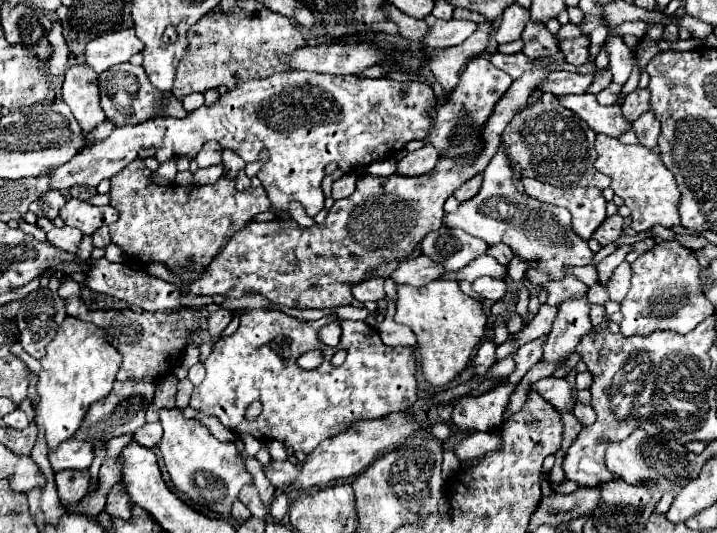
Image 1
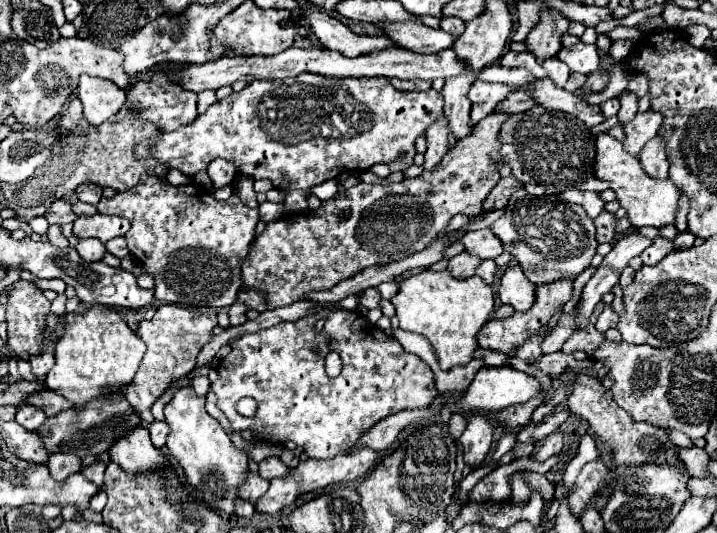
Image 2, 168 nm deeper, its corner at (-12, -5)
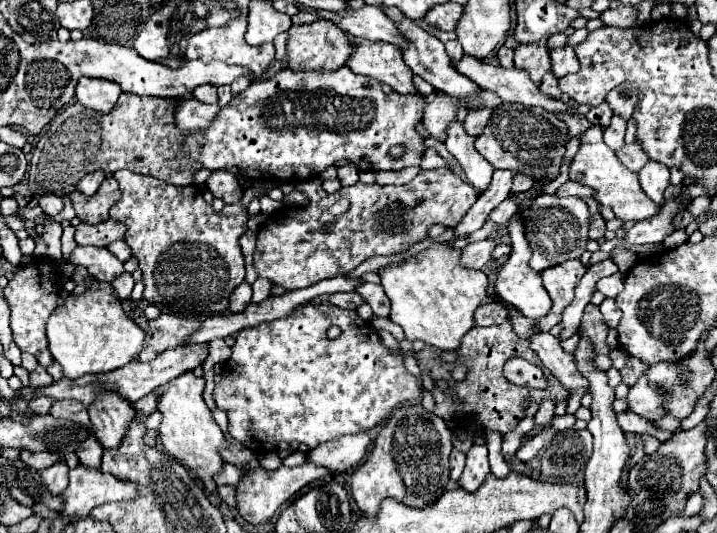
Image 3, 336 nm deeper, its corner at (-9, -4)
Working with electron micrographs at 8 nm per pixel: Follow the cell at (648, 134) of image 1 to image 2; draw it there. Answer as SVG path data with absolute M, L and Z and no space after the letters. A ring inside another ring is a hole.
M658 136L652 138L652 142L648 142L648 146L644 146L644 150L640 152L640 164L648 176L658 180L668 178L668 160L664 152L664 142L660 142Z

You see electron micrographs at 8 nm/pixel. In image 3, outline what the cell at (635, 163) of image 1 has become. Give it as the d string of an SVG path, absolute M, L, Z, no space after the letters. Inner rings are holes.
M595 125L589 127L581 135L581 147L569 167L569 179L577 181L581 185L593 187L597 193L595 199L599 201L599 205L609 205L613 209L615 217L619 217L621 221L643 221L643 219L653 217L661 209L659 205L649 201L645 191L639 187L637 173L629 173L629 169L625 169L625 165L621 165L621 161L617 161L615 151L609 149L603 141L603 129L595 127Z

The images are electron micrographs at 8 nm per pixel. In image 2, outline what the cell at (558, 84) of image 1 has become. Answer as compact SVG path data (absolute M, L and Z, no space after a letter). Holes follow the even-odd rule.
M514 90L514 92L510 92L510 94L496 106L496 112L516 114L516 112L530 110L532 104L536 104L536 102L532 102L532 98L528 98L528 92L526 92L526 90Z

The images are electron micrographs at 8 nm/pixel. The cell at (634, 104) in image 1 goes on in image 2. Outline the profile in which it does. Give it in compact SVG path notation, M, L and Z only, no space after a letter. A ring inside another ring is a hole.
M648 110L644 114L636 114L636 118L624 126L624 134L626 134L626 138L622 142L624 150L632 156L638 156L640 150L644 148L644 144L658 134L660 126L662 126L660 114L656 114L652 110Z

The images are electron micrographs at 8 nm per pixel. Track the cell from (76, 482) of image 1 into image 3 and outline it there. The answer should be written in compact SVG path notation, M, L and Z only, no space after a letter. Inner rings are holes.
M93 435L87 441L83 441L77 449L77 457L81 465L85 465L87 469L101 469L101 455L103 455L103 447L95 441Z

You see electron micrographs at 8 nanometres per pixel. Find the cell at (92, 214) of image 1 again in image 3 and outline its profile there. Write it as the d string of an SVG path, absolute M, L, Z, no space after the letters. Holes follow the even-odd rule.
M107 219L107 221L101 221L97 225L79 223L77 231L75 231L75 241L77 241L77 245L107 247L111 241L123 239L125 231L127 231L125 225L115 221L115 219Z

